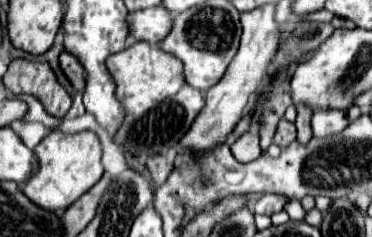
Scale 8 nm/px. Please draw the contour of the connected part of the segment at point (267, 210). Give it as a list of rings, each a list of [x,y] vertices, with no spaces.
[[[268,193],[264,195],[262,199],[256,201],[256,207],[254,207],[254,213],[260,213],[260,215],[272,215],[276,211],[280,211],[284,207],[286,199],[280,197],[280,195],[274,195],[274,193]]]

